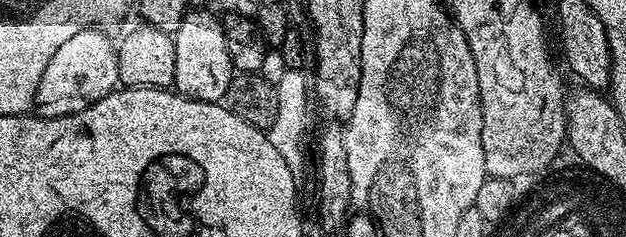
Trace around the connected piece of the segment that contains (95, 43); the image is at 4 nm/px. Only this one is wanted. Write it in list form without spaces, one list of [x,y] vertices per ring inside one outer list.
[[[100,28],[79,30],[50,56],[50,64],[46,64],[38,80],[34,110],[42,118],[70,116],[90,108],[90,104],[98,104],[98,100],[110,96],[119,86],[118,50],[114,42]]]

